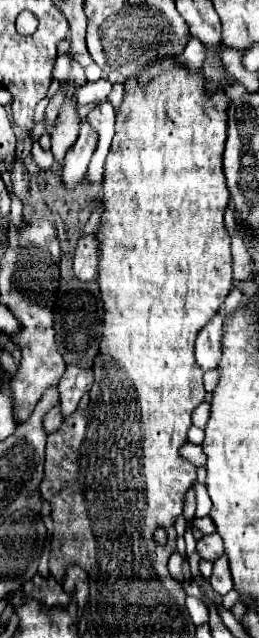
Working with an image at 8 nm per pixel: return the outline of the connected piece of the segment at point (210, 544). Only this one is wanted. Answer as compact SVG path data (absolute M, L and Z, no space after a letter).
M215 532L215 534L209 534L209 536L203 536L201 540L197 540L197 552L203 560L215 560L217 556L223 554L223 542L221 542L221 536Z

